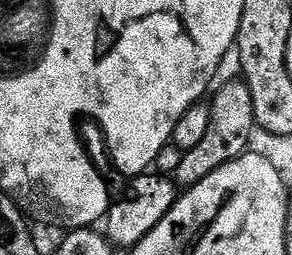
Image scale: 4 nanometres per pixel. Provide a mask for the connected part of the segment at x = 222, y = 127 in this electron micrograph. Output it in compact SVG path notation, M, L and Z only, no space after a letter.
M237 81L226 82L213 91L215 94L214 103L210 106L210 123L207 124L202 139L179 160L178 167L172 173L173 181L179 187L189 188L200 184L204 176L212 176L212 172L216 172L224 164L247 153L249 146L246 145L249 144L250 137L256 134L252 92L246 87L245 81Z

